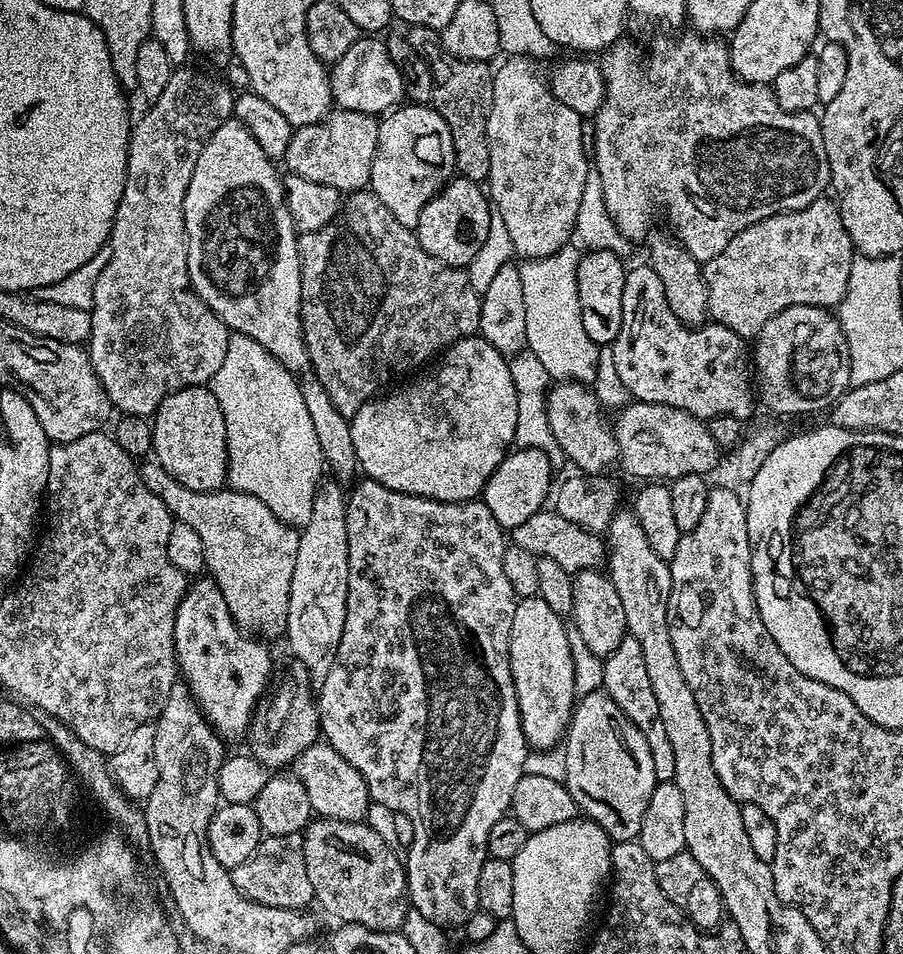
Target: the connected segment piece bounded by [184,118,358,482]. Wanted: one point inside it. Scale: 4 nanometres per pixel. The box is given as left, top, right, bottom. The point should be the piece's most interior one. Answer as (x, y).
(243, 249)

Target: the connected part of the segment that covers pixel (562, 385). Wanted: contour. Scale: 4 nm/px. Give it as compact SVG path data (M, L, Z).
M573 380L556 382L549 387L547 414L550 430L556 439L557 449L565 452L579 471L584 474L604 474L614 464L618 453L613 425L604 415L605 409L587 384L576 384Z

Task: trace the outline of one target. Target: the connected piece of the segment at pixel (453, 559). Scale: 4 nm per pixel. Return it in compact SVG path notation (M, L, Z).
M364 478L364 479L361 479L361 480L360 480L360 481L359 481L359 483L357 483L357 484L356 484L356 485L355 485L355 487L356 487L356 486L357 486L357 488L356 488L356 489L354 489L354 490L353 490L353 492L351 492L351 491L349 491L349 492L348 492L348 493L347 493L347 496L346 496L346 542L347 542L347 543L348 543L348 593L347 593L347 594L346 594L346 622L345 622L345 623L344 623L344 629L343 629L343 630L342 630L342 642L338 642L338 654L334 654L334 666L330 666L330 674L326 674L326 682L322 682L322 683L321 683L321 684L319 684L319 685L318 685L318 707L319 707L319 709L320 709L320 731L321 731L321 733L322 733L322 736L323 736L323 739L324 739L324 740L325 740L325 741L326 741L326 743L327 743L327 744L329 744L329 745L330 745L330 747L333 747L333 748L334 748L334 750L336 750L336 751L337 751L337 752L339 752L339 754L342 754L342 757L343 757L343 758L346 758L346 761L348 761L348 762L350 762L350 764L351 764L351 765L352 765L352 766L354 766L354 769L355 769L355 770L358 770L358 772L359 772L359 773L360 773L360 775L361 775L361 776L362 776L362 778L364 778L364 779L365 779L365 782L366 782L366 786L367 786L367 787L368 787L368 788L369 788L369 794L370 794L370 796L371 796L371 799L372 799L372 800L373 800L373 801L375 801L375 803L377 803L377 804L381 804L381 805L382 805L382 806L390 806L390 810L391 810L391 811L392 811L392 812L395 812L395 813L398 813L398 812L401 812L401 813L402 813L402 814L406 814L406 817L408 817L408 818L410 818L410 820L411 820L411 822L412 822L412 823L413 823L413 824L414 824L414 840L413 840L413 842L412 842L412 844L411 844L411 845L409 845L409 846L408 846L408 847L407 847L407 848L406 848L406 896L407 896L407 899L408 899L408 900L409 900L409 901L410 901L410 904L411 904L411 907L412 907L412 908L413 908L413 909L416 909L416 910L417 910L417 912L418 912L418 913L419 913L419 914L422 914L422 916L423 916L423 918L426 918L426 919L427 919L427 920L429 920L429 921L430 921L430 922L432 922L432 923L436 923L436 924L439 924L439 925L441 925L441 926L448 926L448 924L456 924L456 926L463 926L463 925L464 925L464 924L465 924L465 923L466 923L466 922L467 922L467 920L468 920L468 919L469 919L469 918L470 918L470 914L474 914L474 913L475 913L475 912L477 912L477 911L478 911L478 909L479 909L479 906L480 906L480 903L479 903L479 902L478 902L478 874L482 874L482 866L483 866L483 865L484 865L484 864L485 864L485 862L487 862L487 860L489 860L489 859L490 859L490 857L489 857L489 854L488 854L488 839L489 839L489 838L490 838L490 829L491 829L491 828L492 828L492 827L493 827L493 826L494 826L494 822L498 822L498 818L502 818L502 817L503 817L503 816L507 816L507 815L509 815L509 812L510 812L510 809L511 809L511 806L512 806L512 795L513 795L513 794L514 794L514 790L515 790L515 787L516 787L516 786L518 786L518 780L519 780L519 779L522 779L522 778L523 778L523 776L524 776L524 774L525 774L525 770L524 770L524 763L525 763L525 762L526 762L526 758L527 758L527 757L528 757L528 756L529 756L529 754L530 754L530 749L529 749L529 747L528 747L528 740L527 740L527 738L525 738L525 737L524 737L524 731L523 731L523 730L522 730L522 722L521 722L521 721L520 721L520 711L519 711L519 710L518 710L518 698L517 698L517 697L516 697L516 691L515 691L515 690L514 690L514 678L513 678L513 677L512 677L512 671L511 671L511 670L510 670L510 626L511 626L511 625L512 625L512 623L514 623L514 610L515 610L515 609L516 609L516 602L517 602L517 599L518 599L518 598L517 598L517 597L516 597L516 595L515 595L515 594L514 594L514 590L513 590L513 589L512 589L512 587L511 587L511 586L510 586L510 582L509 582L509 581L508 581L508 580L507 580L507 579L506 579L506 570L505 570L505 569L504 569L504 550L505 550L505 547L506 547L506 532L505 532L505 530L504 530L504 529L503 529L503 528L500 528L500 526L499 526L499 524L498 524L498 522L496 522L496 521L495 521L495 520L494 520L494 515L492 515L492 514L491 514L491 512L490 512L490 510L488 510L488 509L487 509L487 506L486 506L486 505L485 505L485 504L484 504L484 501L483 501L483 499L480 499L480 498L477 498L477 499L474 499L474 500L464 500L464 501L462 501L462 502L461 502L461 504L459 504L459 503L458 503L458 502L442 502L442 501L441 501L441 500L431 500L431 499L430 499L430 498L426 498L426 497L425 497L425 496L411 496L411 495L410 495L410 494L406 494L406 493L405 493L405 492L399 492L399 491L398 491L398 490L390 490L390 489L389 489L389 488L387 488L387 487L386 487L386 486L382 486L382 485L381 485L381 484L379 484L379 483L378 483L378 482L374 482L374 481L373 481L373 480L370 480L370 479L367 479L367 478Z

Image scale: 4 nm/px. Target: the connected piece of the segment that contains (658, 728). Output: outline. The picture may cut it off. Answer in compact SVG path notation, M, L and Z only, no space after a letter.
M626 635L622 642L618 642L618 650L614 650L609 656L603 657L604 683L603 691L608 693L614 702L626 714L638 730L642 730L642 738L646 738L646 746L650 746L650 759L654 762L654 774L657 781L675 781L674 774L674 746L670 743L670 737L666 735L666 726L662 726L662 718L658 714L658 698L654 698L654 686L646 671L646 661L642 654L642 646L638 638Z

